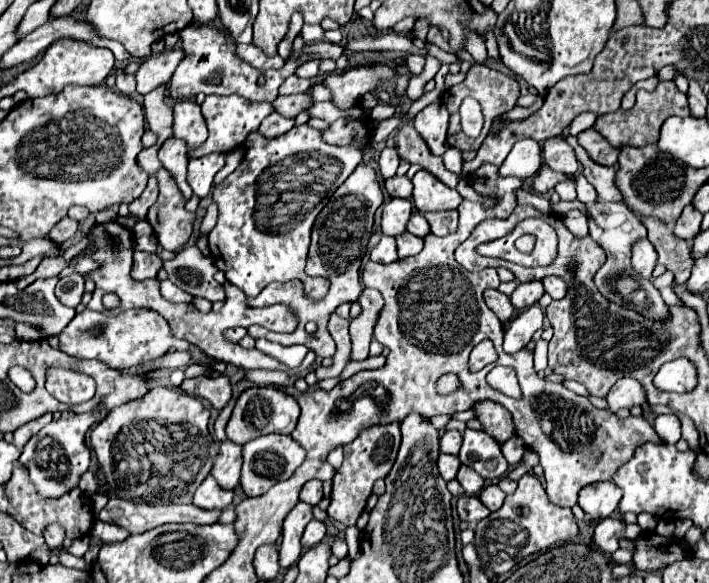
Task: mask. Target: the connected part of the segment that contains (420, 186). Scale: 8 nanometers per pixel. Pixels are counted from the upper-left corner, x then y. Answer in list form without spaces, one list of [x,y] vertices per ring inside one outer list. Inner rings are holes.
[[[420,170],[412,178],[414,194],[412,202],[420,212],[438,212],[438,210],[456,210],[462,202],[462,196],[442,184],[436,176],[426,170]]]

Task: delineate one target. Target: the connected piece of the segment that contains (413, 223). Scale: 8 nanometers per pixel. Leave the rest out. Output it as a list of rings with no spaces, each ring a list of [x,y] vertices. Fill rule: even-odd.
[[[414,212],[414,214],[412,214],[412,218],[410,218],[406,230],[412,232],[414,236],[420,236],[420,238],[424,238],[426,234],[430,234],[430,226],[428,226],[426,218],[424,218],[420,212]]]

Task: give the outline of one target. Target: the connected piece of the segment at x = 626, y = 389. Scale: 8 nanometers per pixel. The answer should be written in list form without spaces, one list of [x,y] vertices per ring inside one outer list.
[[[622,378],[612,386],[612,390],[610,390],[606,400],[608,400],[612,412],[616,412],[618,408],[642,406],[642,404],[646,404],[644,386],[634,378]]]

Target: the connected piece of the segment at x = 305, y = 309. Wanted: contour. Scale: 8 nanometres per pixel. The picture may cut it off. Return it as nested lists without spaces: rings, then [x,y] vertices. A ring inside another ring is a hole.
[[[358,164],[356,170],[348,176],[348,180],[332,194],[330,202],[324,206],[324,210],[320,212],[320,216],[316,218],[314,228],[312,228],[312,242],[310,242],[310,252],[308,252],[308,262],[306,262],[306,274],[322,276],[322,278],[330,280],[328,294],[320,300],[310,300],[304,294],[304,284],[298,280],[292,280],[286,284],[280,284],[280,282],[268,284],[258,296],[248,298],[248,306],[264,308],[264,306],[272,306],[272,304],[286,304],[296,312],[296,316],[300,318],[300,324],[298,324],[296,332],[292,332],[292,334],[276,334],[276,332],[270,332],[270,330],[254,324],[254,326],[250,326],[250,336],[266,338],[266,340],[278,342],[282,346],[302,344],[302,346],[314,350],[320,358],[334,356],[336,344],[334,344],[332,336],[328,334],[326,324],[328,324],[330,314],[340,304],[358,300],[360,292],[364,290],[364,284],[360,282],[360,266],[362,266],[362,258],[366,254],[366,244],[370,240],[374,212],[382,204],[382,200],[384,198],[382,198],[382,190],[376,180],[374,168],[368,164]],[[310,320],[314,320],[318,324],[318,332],[314,332],[314,334],[308,334],[304,330],[304,324]]]

